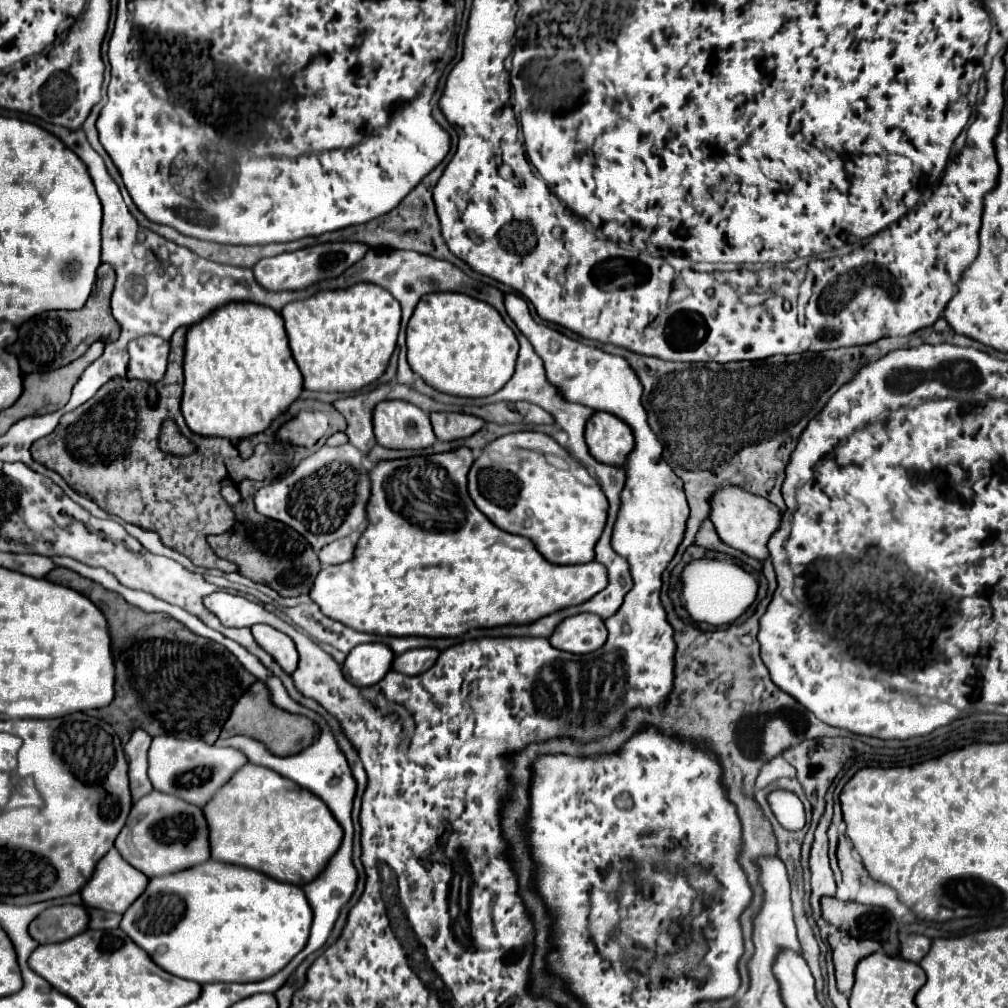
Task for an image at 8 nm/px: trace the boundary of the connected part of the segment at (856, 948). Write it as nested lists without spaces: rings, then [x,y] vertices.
[[[840,931],[832,933],[828,937],[828,943],[832,947],[832,959],[834,959],[834,967],[836,967],[836,983],[838,983],[838,991],[848,995],[852,985],[854,985],[854,969],[858,965],[860,959],[864,959],[870,953],[876,953],[882,949],[882,945],[878,941],[858,941],[858,939],[848,939],[844,943],[844,937]]]

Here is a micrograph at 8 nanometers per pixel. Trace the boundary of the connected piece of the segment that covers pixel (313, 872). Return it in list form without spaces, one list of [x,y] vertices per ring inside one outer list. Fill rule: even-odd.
[[[252,763],[240,767],[202,811],[210,823],[210,857],[214,861],[250,867],[300,887],[322,873],[342,843],[342,827],[322,799],[276,771]]]

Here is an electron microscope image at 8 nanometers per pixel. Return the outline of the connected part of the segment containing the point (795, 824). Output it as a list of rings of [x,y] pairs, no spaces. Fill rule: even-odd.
[[[776,789],[768,793],[768,803],[772,813],[786,829],[802,829],[804,827],[804,805],[792,791]]]

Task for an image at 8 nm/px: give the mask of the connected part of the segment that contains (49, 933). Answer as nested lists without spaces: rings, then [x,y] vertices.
[[[56,905],[42,911],[28,927],[38,943],[58,943],[88,929],[88,913],[84,905]]]

